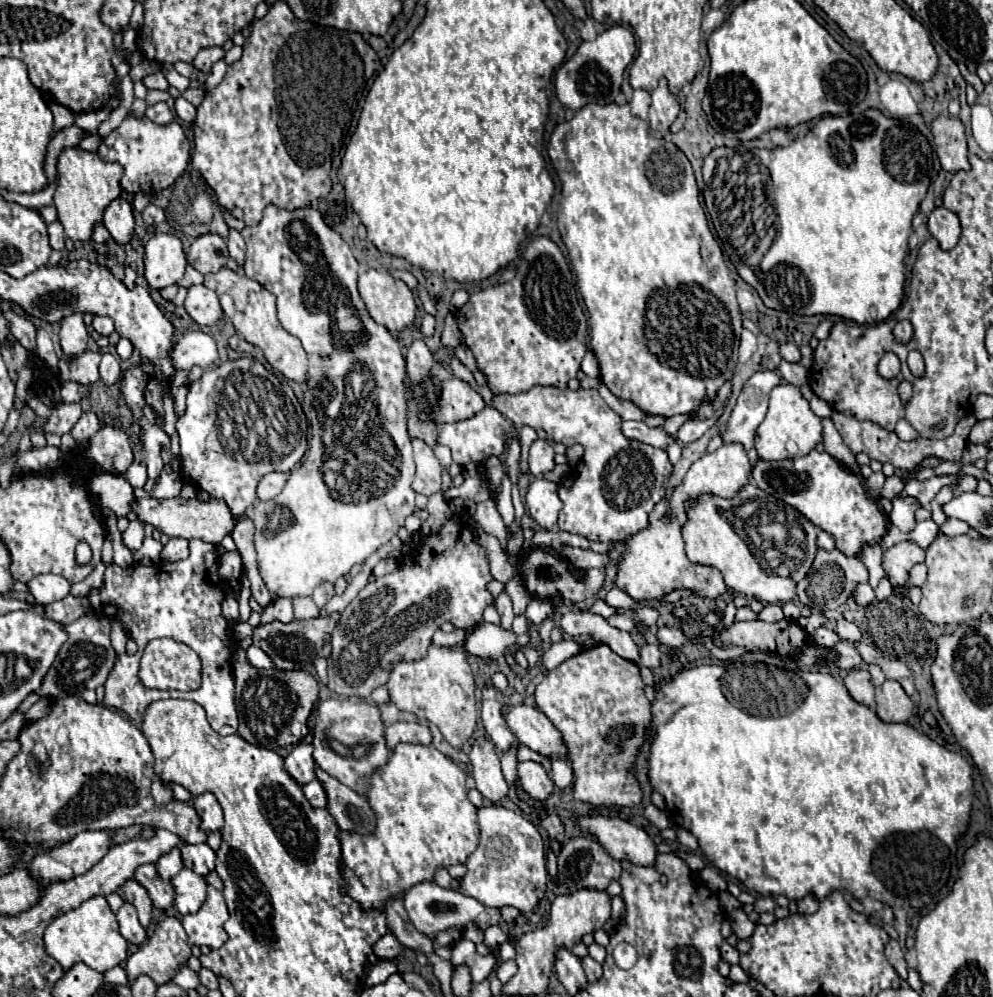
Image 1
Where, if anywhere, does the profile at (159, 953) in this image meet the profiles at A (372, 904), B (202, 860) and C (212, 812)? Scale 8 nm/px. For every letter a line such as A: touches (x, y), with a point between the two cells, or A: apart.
A: apart
B: apart
C: apart

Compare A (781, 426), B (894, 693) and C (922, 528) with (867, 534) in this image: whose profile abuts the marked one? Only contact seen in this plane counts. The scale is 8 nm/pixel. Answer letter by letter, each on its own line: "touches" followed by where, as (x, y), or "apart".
A: touches (786, 458)
B: apart
C: apart

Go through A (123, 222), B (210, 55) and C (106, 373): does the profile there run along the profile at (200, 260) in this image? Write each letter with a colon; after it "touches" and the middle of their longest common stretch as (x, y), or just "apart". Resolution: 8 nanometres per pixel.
A: apart
B: apart
C: apart

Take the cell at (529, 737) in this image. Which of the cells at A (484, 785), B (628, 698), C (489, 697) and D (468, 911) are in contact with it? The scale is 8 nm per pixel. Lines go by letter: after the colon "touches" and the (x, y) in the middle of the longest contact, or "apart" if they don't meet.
A: apart
B: touches (555, 728)
C: touches (507, 723)
D: apart

